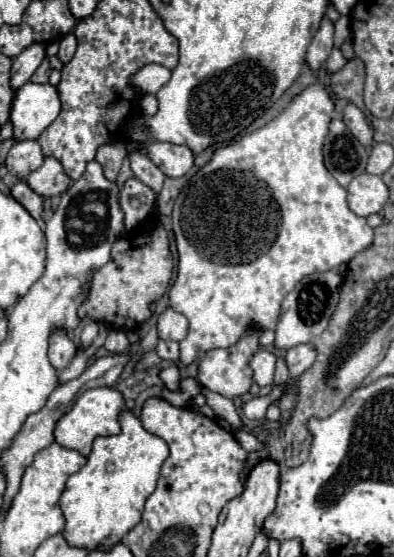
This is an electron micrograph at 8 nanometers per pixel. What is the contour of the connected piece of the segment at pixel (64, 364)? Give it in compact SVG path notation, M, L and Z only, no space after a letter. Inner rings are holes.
M55 329L55 333L51 335L51 343L49 343L49 361L51 361L51 365L57 371L63 371L63 369L69 367L75 353L77 353L77 347L67 337L67 333L61 331L61 329Z

